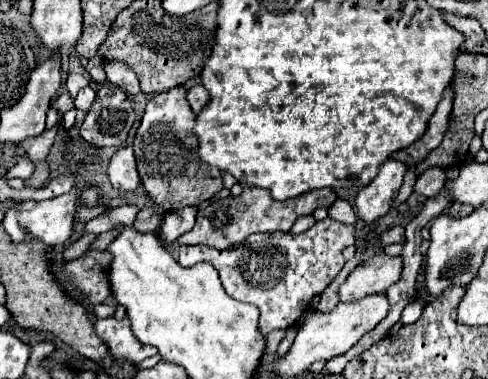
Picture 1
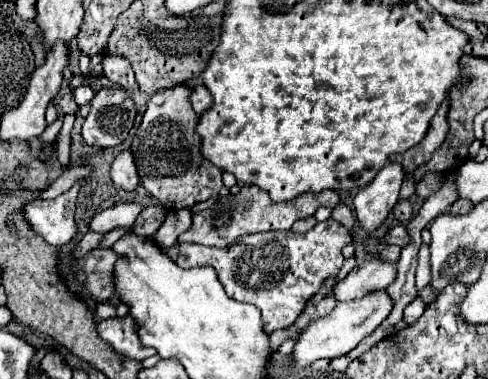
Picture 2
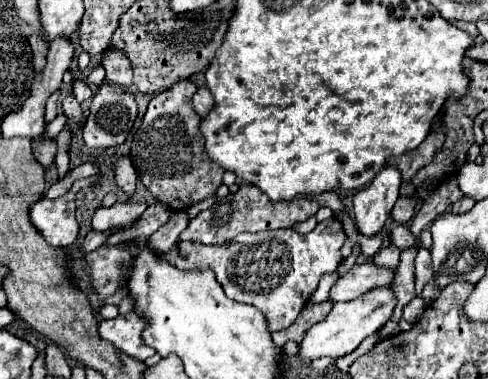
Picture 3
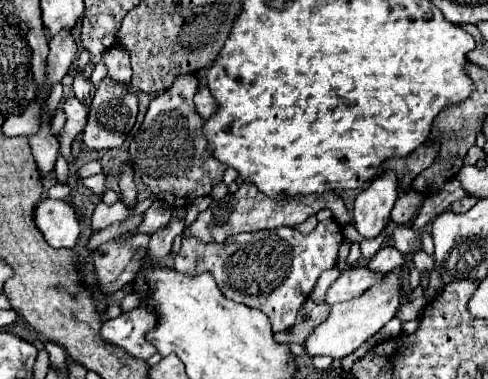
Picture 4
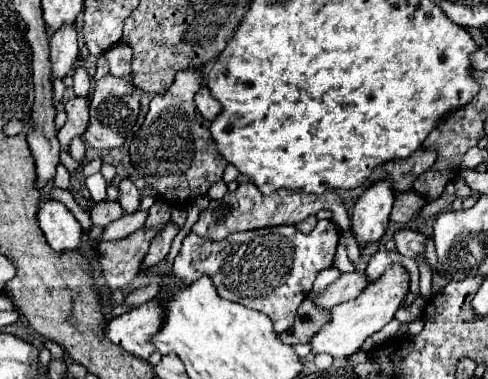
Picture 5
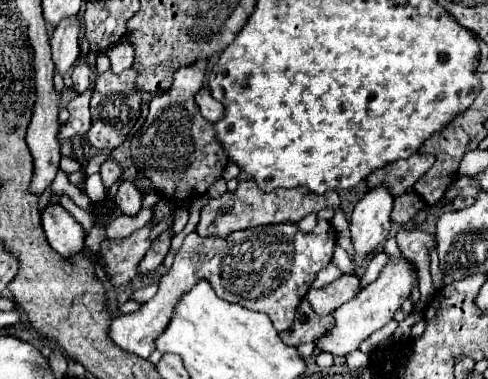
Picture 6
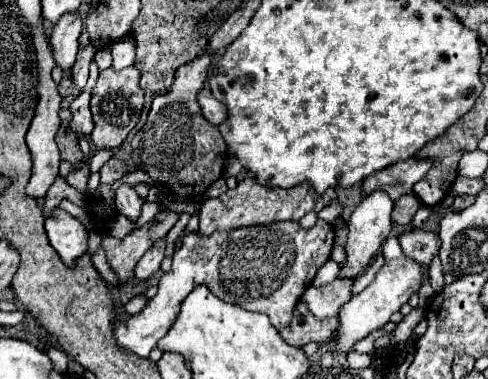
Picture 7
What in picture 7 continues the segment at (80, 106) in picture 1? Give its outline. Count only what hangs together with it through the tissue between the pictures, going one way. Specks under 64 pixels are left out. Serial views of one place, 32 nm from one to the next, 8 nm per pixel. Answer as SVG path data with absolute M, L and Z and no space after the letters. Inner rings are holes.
M88 46L88 48L80 48L78 52L78 58L76 58L76 64L72 66L72 82L78 90L84 90L86 82L88 82L88 66L90 66L90 60L94 56L94 48Z

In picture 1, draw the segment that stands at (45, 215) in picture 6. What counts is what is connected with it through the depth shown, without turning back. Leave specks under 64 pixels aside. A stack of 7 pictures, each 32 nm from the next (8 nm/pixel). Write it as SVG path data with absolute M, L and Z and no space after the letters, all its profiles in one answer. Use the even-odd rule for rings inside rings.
M72 188L68 194L50 198L50 200L42 200L42 202L20 202L18 206L12 206L6 214L4 214L4 230L8 232L8 236L18 244L18 242L34 242L40 240L48 246L58 246L64 244L70 234L72 234L72 218L76 212L76 188Z

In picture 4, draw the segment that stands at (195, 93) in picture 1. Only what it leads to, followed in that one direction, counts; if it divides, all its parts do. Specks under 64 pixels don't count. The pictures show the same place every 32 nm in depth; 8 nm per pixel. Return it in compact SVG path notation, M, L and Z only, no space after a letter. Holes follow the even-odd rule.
M206 86L198 88L198 92L194 94L194 106L204 120L216 112L216 100L210 96L210 90Z

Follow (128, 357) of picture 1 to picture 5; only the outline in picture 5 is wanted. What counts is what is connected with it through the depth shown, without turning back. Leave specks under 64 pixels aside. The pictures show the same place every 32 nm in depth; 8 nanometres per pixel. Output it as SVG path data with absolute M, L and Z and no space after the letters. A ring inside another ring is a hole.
M152 298L150 302L112 318L106 324L106 338L114 344L122 346L126 352L148 360L154 352L154 344L150 342L150 336L160 330L160 324L164 322L164 310L162 304L158 304L158 298Z

